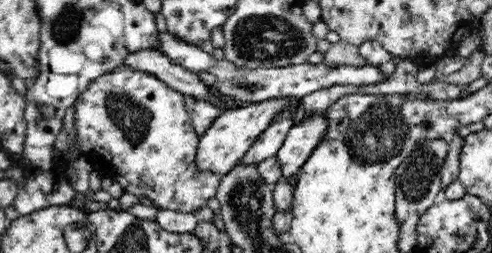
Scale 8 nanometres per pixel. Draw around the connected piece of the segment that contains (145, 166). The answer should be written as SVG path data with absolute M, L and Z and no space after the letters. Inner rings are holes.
M126 64L116 67L90 82L73 104L79 152L100 177L116 180L125 192L138 198L146 197L156 207L193 214L198 208L206 207L209 198L215 197L223 175L198 170L195 156L199 136L192 126L184 99L184 94L170 88L152 73L134 70Z

